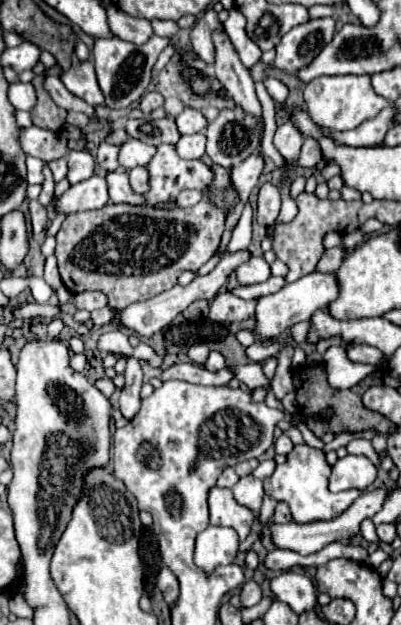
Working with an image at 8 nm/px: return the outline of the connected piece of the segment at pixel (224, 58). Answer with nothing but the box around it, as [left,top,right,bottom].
[213,32,261,124]

